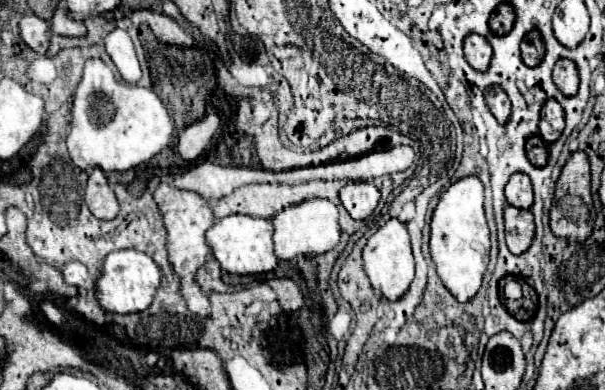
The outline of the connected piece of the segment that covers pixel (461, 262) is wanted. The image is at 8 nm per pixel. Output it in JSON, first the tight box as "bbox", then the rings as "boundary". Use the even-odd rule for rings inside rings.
{"bbox":[429,176,489,302],"boundary":[[[467,176],[441,194],[431,220],[429,252],[445,288],[459,302],[469,302],[479,292],[489,264],[489,226],[483,212],[483,184],[479,178]]]}

